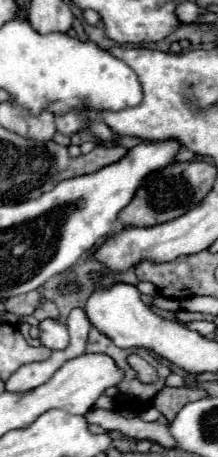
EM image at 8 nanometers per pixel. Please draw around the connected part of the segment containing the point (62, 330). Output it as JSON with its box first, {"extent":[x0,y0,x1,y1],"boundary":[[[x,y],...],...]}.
{"extent":[38,318,68,350],"boundary":[[[46,318],[38,324],[38,330],[40,330],[40,342],[50,350],[62,350],[64,346],[68,346],[68,330],[64,322]]]}

